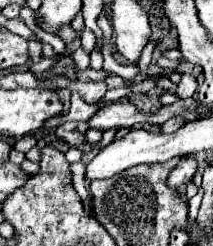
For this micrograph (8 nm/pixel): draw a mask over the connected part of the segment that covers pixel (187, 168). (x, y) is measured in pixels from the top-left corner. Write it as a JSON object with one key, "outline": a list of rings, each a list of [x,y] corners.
{"outline":[[[183,157],[181,161],[179,161],[179,165],[171,171],[171,175],[169,175],[169,187],[173,189],[173,191],[181,191],[191,179],[193,179],[193,175],[195,175],[195,171],[197,171],[197,161],[193,159],[193,157]]]}

